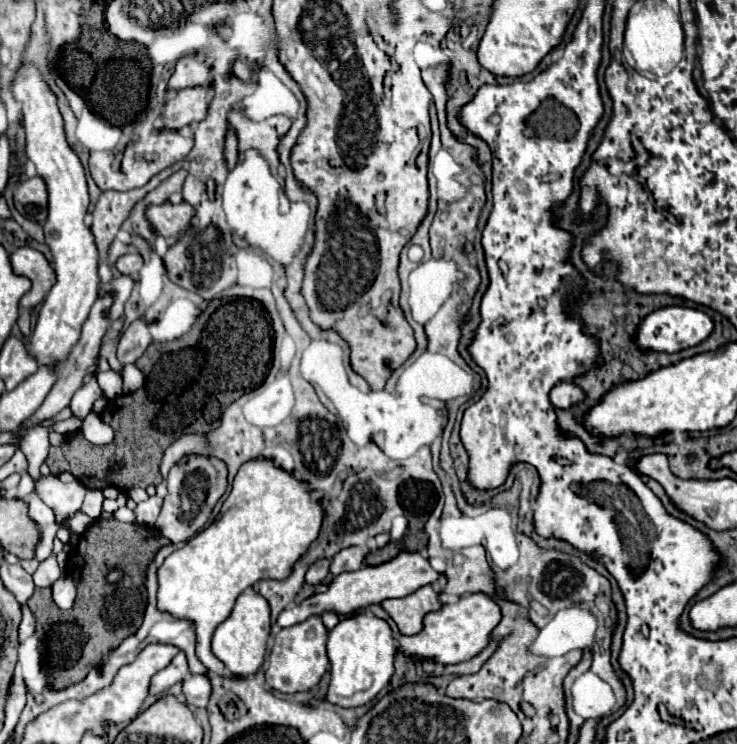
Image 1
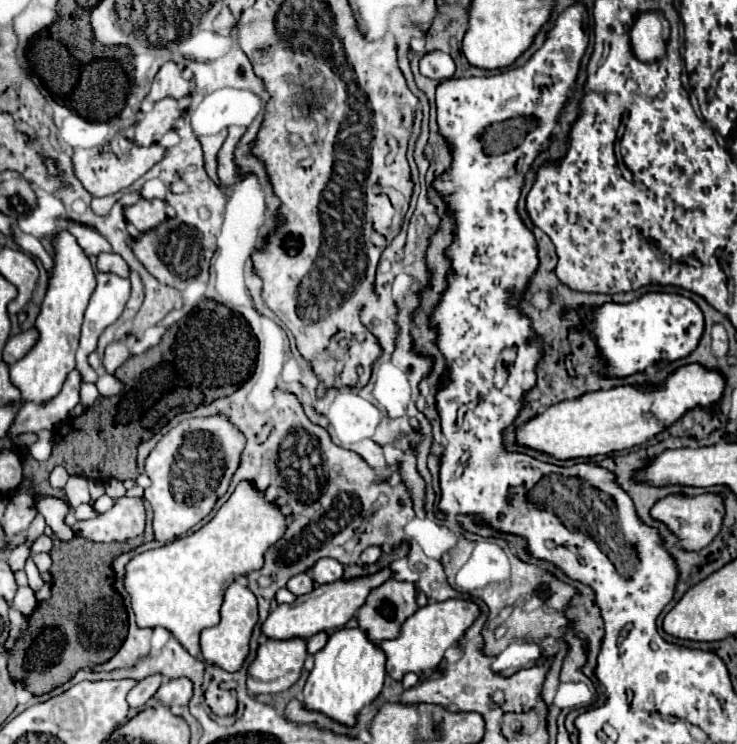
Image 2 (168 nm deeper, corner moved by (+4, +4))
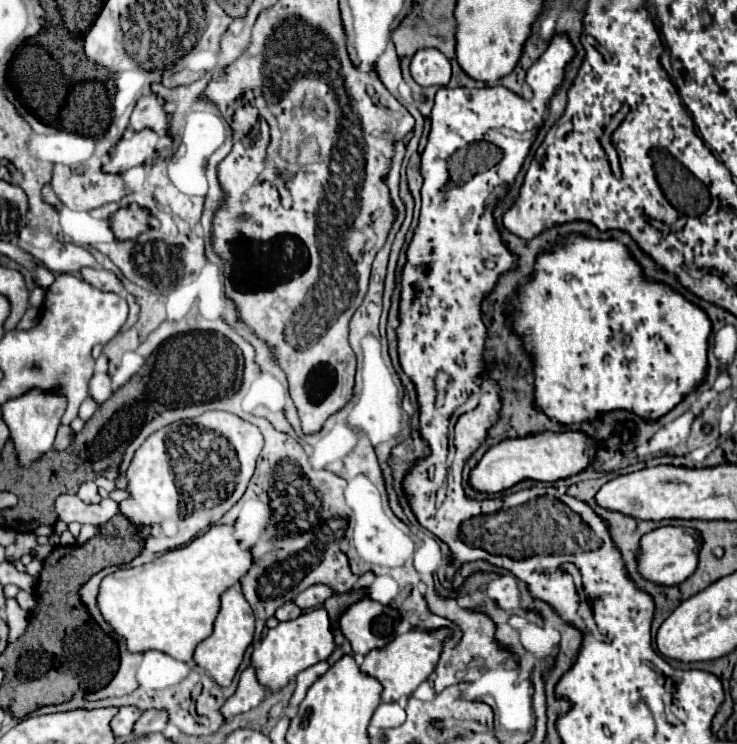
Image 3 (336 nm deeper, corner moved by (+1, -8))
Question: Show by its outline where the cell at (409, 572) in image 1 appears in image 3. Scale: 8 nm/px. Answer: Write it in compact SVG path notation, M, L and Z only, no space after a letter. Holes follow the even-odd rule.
M317 608L299 614L295 620L281 622L277 628L271 628L253 652L253 666L257 670L257 678L261 680L261 684L265 684L271 692L277 692L301 670L313 666L315 662L327 660L333 650L335 640L329 612L325 608Z

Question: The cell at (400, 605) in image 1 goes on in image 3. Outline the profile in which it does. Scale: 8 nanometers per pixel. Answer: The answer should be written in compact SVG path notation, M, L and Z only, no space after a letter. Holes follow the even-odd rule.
M363 598L359 600L357 604L349 606L345 610L345 614L341 616L339 624L341 624L341 630L343 634L349 638L355 654L369 654L371 650L379 650L383 646L387 646L391 640L393 640L393 626L401 620L401 614L399 610L391 608L389 604L381 604L381 602L375 602L371 598Z

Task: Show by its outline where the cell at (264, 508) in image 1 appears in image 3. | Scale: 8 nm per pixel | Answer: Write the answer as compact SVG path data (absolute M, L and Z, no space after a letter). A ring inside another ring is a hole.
M235 524L209 528L207 534L163 552L163 556L147 552L144 543L141 554L123 564L137 568L121 568L103 578L99 592L101 614L127 640L131 652L161 650L181 662L193 660L197 644L213 632L215 618L221 610L221 594L241 582L255 566L251 550L233 532Z

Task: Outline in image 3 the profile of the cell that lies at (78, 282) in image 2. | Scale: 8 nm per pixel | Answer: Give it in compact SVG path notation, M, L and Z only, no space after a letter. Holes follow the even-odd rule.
M33 386L27 392L23 392L21 396L9 398L3 404L3 416L5 416L5 422L11 430L11 440L15 442L19 464L29 464L53 448L53 438L55 438L57 428L61 424L61 416L65 412L65 406L67 406L67 398L59 386L51 388L51 390L43 390L43 388Z

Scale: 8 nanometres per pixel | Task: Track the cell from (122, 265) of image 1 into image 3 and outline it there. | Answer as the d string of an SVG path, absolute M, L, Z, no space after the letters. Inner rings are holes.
M81 268L81 276L85 282L89 282L95 288L101 288L105 292L123 292L121 278L105 268Z

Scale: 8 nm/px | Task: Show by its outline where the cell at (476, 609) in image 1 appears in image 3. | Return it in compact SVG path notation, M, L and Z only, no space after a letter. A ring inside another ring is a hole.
M437 628L437 630L411 630L407 634L397 636L393 642L389 642L381 650L373 650L365 656L365 662L361 664L361 670L375 676L383 684L383 702L397 702L401 698L409 698L413 690L425 682L435 670L445 638L451 638L451 628Z

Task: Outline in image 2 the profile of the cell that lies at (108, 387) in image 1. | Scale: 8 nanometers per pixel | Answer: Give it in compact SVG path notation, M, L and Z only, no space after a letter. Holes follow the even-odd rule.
M82 384L82 388L80 388L80 404L82 406L92 406L98 396L100 394L98 394L94 384Z

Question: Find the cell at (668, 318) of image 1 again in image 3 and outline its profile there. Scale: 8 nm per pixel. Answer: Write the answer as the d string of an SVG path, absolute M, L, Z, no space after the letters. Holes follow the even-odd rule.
M569 236L565 244L555 244L549 252L543 252L537 256L537 268L533 274L533 280L529 280L525 286L519 288L517 296L517 308L513 314L513 330L523 338L523 344L527 352L533 356L535 362L535 404L555 422L559 424L573 424L573 422L583 422L595 418L599 412L607 410L633 410L635 414L647 418L647 420L657 420L659 416L667 414L675 404L683 400L685 394L695 390L697 384L703 382L707 374L707 340L711 334L711 322L707 314L685 300L683 296L675 294L671 288L663 284L651 284L643 278L639 266L631 260L627 248L615 240L599 242L599 240L589 240L589 238L579 238L579 236Z

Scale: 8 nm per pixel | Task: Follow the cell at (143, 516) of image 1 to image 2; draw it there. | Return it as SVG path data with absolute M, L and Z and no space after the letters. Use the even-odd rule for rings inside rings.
M116 498L114 506L92 520L82 520L72 526L78 536L92 542L124 542L144 532L146 510L140 498Z

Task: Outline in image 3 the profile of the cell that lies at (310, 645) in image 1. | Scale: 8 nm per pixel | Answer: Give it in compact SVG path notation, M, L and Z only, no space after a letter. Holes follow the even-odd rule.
M249 666L249 668L245 668L241 672L237 692L225 702L221 712L223 712L225 718L241 714L241 712L247 712L247 710L259 706L259 702L263 702L267 696L269 696L269 688L265 688L259 682L259 678L255 674L255 668Z

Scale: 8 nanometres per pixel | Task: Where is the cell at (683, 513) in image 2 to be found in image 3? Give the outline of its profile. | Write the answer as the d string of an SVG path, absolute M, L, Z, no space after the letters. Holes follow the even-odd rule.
M661 526L661 528L655 528L651 532L647 532L643 538L641 538L641 556L639 556L639 572L657 582L657 584L679 584L683 582L685 578L689 578L695 568L697 568L697 562L699 562L699 550L701 550L701 544L699 544L699 538L697 534L691 534L691 532L685 532L683 526Z

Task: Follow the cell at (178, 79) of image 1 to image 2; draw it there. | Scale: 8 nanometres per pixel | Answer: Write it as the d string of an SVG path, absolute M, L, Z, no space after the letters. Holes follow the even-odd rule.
M166 62L158 70L146 100L150 100L150 102L158 102L162 98L176 98L178 100L190 92L188 88L190 88L190 82L186 78L182 78L182 70L174 62Z

